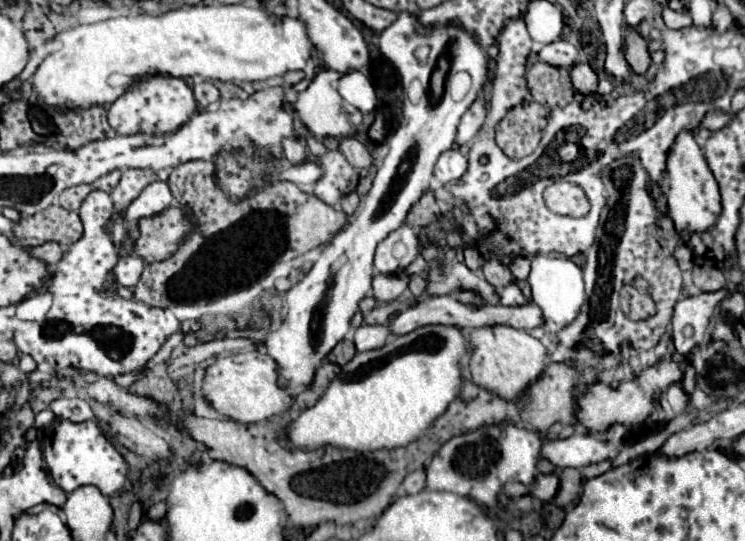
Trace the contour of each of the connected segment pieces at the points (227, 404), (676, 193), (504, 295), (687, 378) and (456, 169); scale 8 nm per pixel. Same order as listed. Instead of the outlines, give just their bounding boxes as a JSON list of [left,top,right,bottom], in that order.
[[203,350,295,424],[655,130,721,232],[499,284,528,306],[681,362,695,396],[435,148,467,184]]

